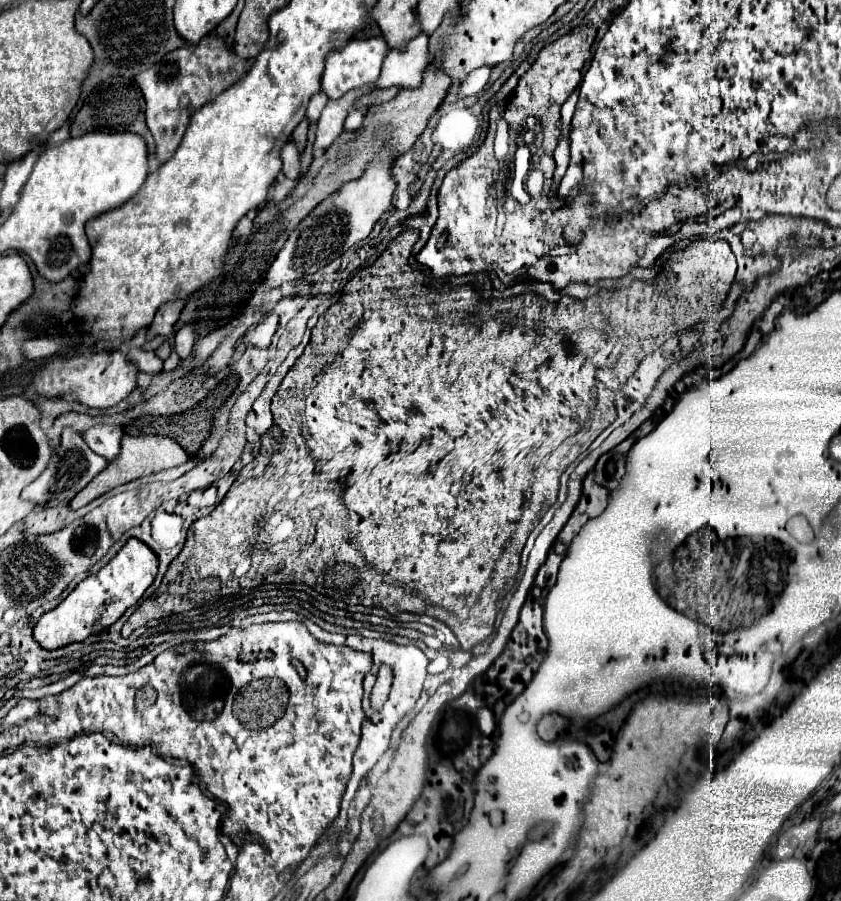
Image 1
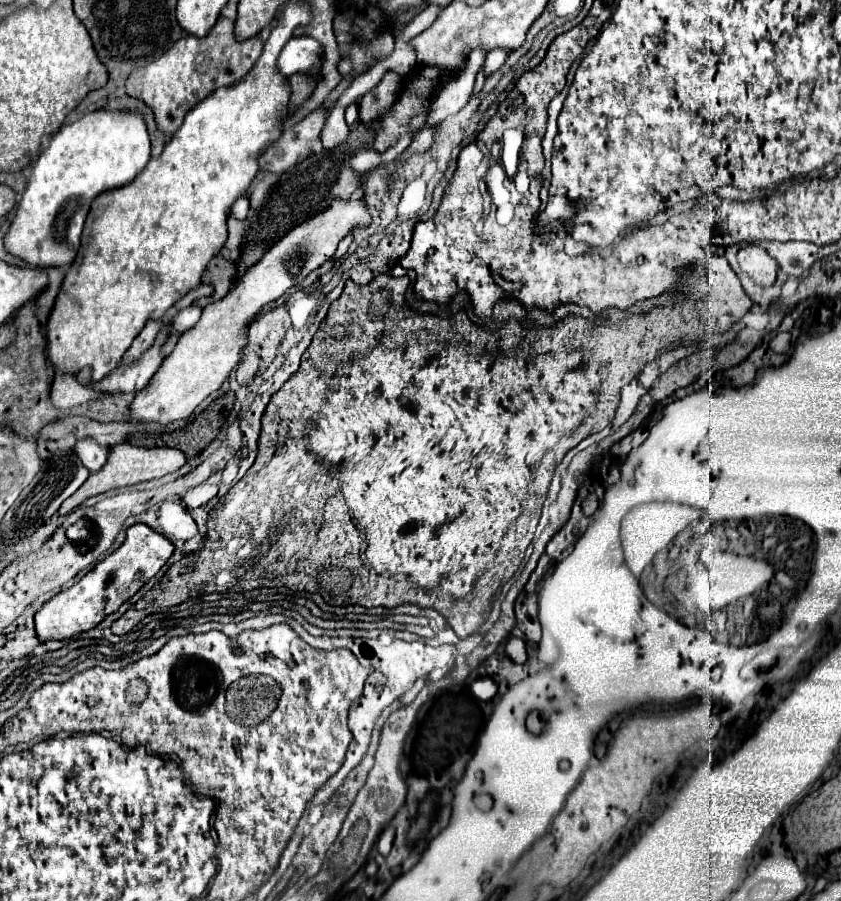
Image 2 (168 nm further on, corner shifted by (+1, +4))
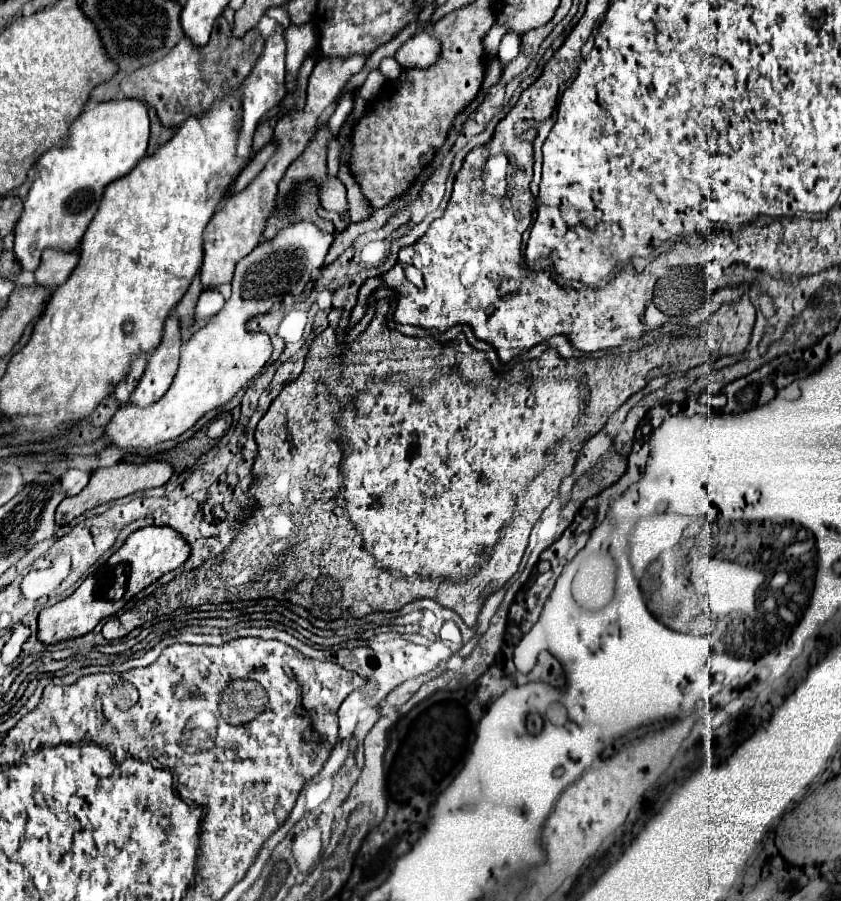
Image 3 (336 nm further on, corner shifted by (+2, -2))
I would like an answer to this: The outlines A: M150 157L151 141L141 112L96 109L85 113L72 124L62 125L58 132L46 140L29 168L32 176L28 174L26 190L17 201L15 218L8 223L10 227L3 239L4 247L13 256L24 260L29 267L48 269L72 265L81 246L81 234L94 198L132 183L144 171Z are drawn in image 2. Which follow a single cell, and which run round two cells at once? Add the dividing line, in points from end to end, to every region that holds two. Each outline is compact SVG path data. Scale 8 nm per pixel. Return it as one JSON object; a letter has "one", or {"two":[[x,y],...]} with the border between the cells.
{"A":"one"}

